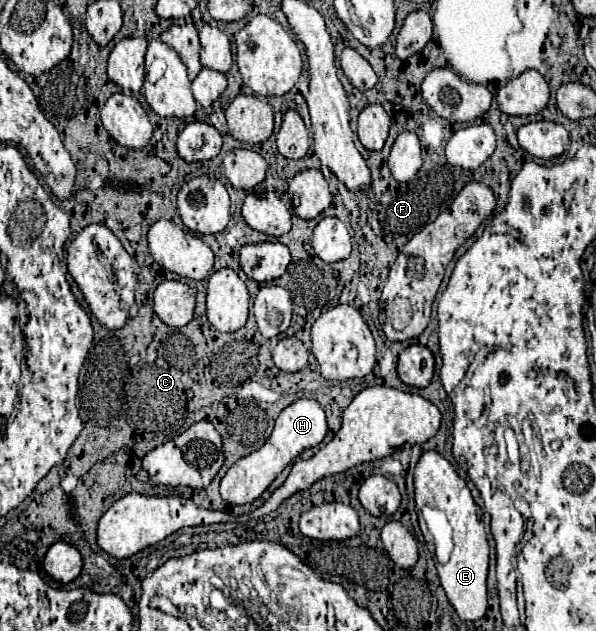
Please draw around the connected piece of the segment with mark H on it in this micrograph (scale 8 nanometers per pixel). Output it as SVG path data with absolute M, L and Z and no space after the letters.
M298 399L298 401L294 401L276 419L274 431L268 437L268 441L260 449L250 453L248 457L236 461L228 469L228 473L224 475L224 479L220 483L222 499L226 503L230 503L230 505L254 503L268 489L268 485L286 469L286 465L294 457L298 457L304 449L310 449L310 447L322 443L326 433L328 433L328 425L326 425L326 415L324 415L324 409L320 407L320 403L314 401L314 399Z

